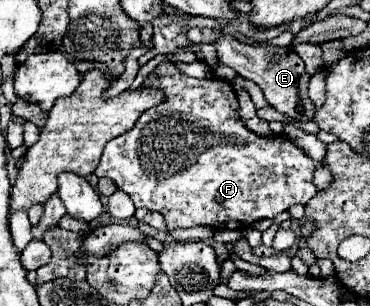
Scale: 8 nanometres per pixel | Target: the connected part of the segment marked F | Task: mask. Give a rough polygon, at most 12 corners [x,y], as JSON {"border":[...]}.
{"border":[[170,62],[164,102],[96,176],[168,230],[246,230],[314,194],[316,162],[258,136],[222,78]]}

